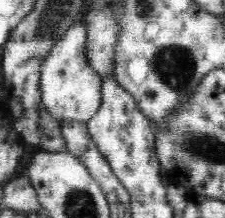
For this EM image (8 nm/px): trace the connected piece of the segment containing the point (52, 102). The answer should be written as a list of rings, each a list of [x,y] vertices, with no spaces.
[[[83,22],[72,23],[50,48],[40,65],[41,105],[50,116],[60,122],[86,123],[97,114],[102,103],[102,82],[99,74],[89,66],[86,57],[86,26]]]

